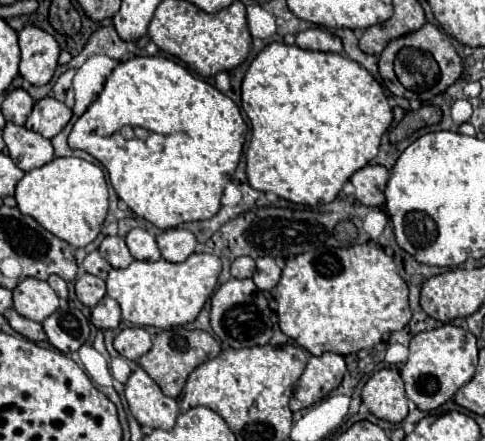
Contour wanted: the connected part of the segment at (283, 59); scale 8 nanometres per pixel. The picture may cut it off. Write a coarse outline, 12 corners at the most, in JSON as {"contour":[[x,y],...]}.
{"contour":[[271,43],[241,85],[249,185],[333,201],[393,121],[339,53]]}

